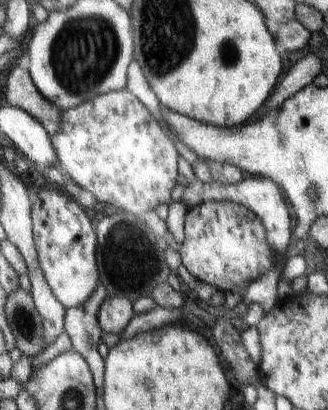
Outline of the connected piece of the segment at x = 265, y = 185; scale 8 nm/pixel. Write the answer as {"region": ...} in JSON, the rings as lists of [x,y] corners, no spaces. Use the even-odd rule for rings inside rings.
{"region":[[[244,176],[234,185],[224,185],[218,182],[202,183],[202,181],[195,179],[190,182],[188,187],[185,187],[181,199],[187,210],[204,202],[217,202],[220,200],[230,200],[249,207],[262,221],[262,225],[266,227],[266,239],[268,239],[270,249],[274,251],[274,254],[284,255],[292,235],[290,225],[292,218],[288,213],[285,198],[284,191],[281,191],[274,181],[257,176]]]}

